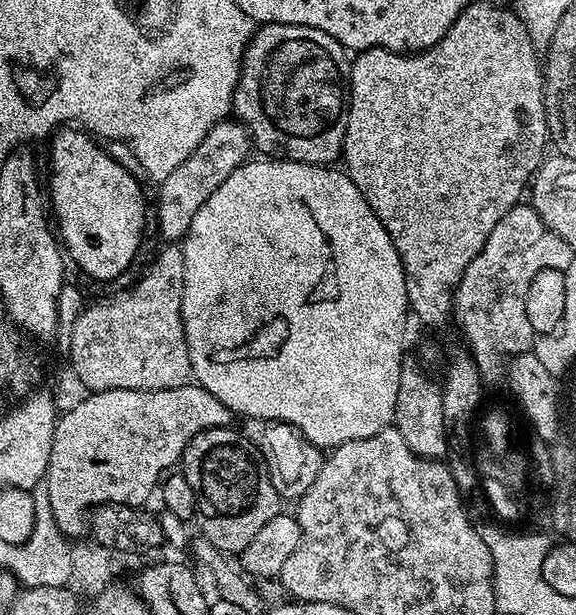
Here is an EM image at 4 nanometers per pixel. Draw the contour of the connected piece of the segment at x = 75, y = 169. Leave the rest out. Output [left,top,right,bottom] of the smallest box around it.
[48,129,146,282]

